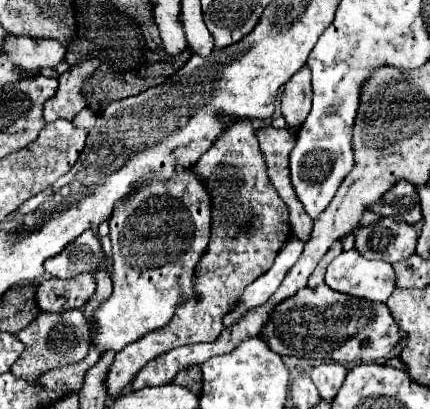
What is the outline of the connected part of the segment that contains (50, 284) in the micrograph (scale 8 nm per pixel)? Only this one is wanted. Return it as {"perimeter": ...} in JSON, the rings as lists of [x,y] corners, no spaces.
{"perimeter":[[[92,274],[76,276],[76,280],[46,278],[36,286],[36,306],[40,312],[60,314],[72,308],[84,308],[96,290]]]}

